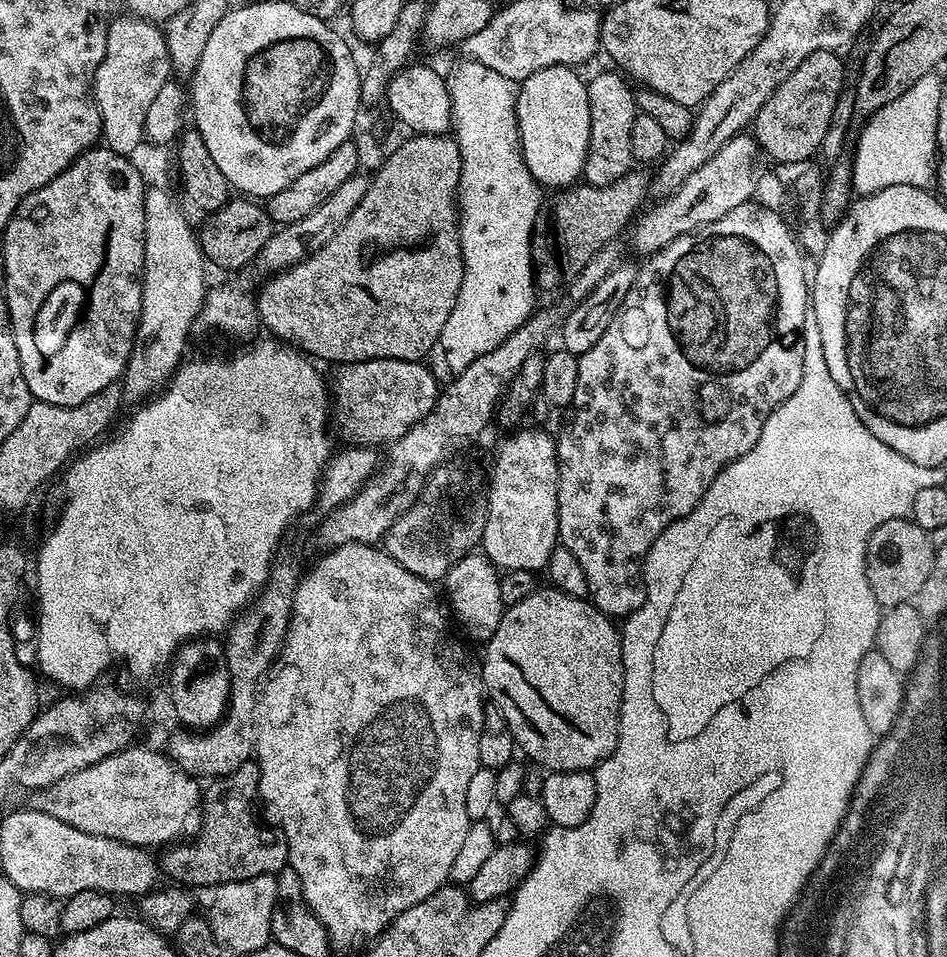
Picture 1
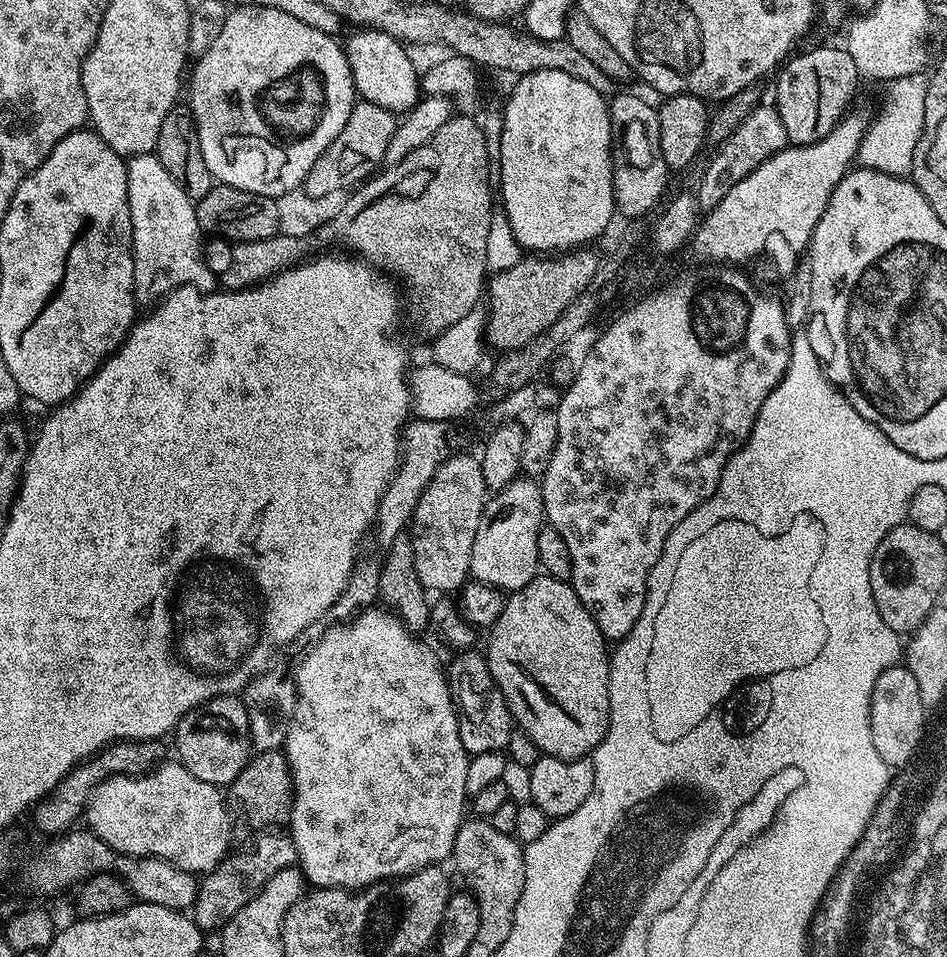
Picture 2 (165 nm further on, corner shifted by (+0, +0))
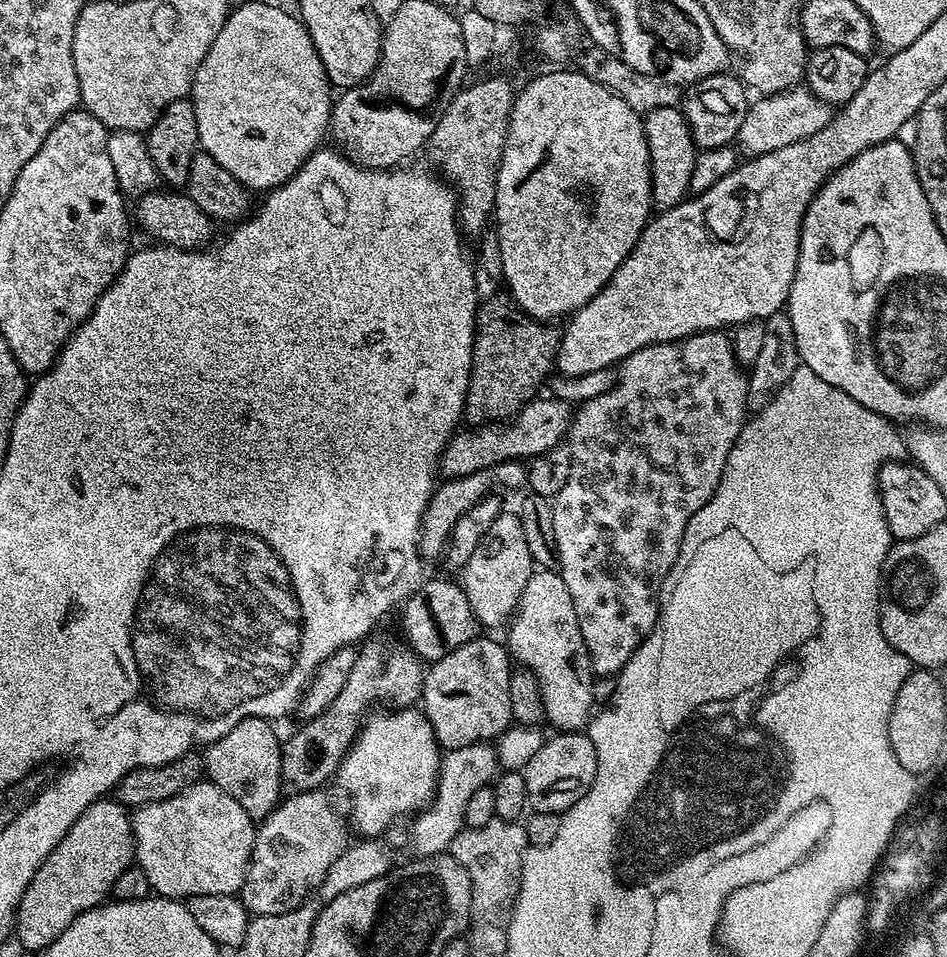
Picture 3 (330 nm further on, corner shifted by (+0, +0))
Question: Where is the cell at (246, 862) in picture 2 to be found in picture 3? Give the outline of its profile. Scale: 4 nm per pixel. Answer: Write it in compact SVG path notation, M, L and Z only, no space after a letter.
M327 791L292 792L285 795L265 820L259 821L252 857L238 893L252 916L286 914L319 889L330 866L350 847L350 828L340 821Z

